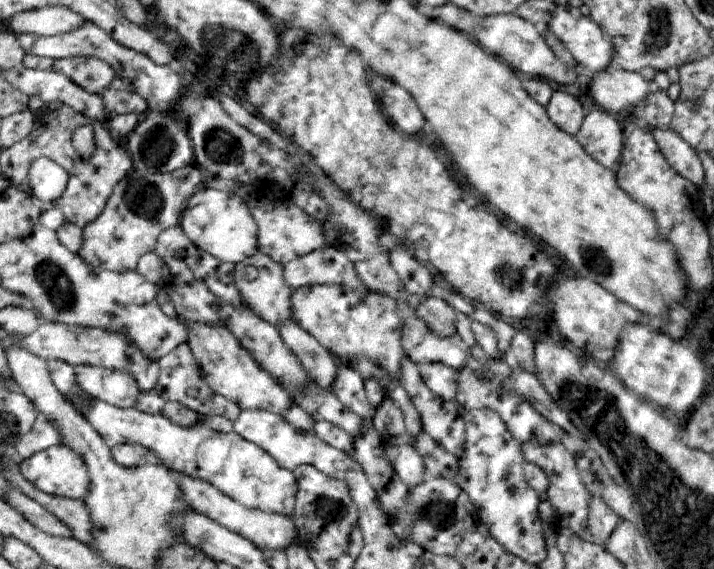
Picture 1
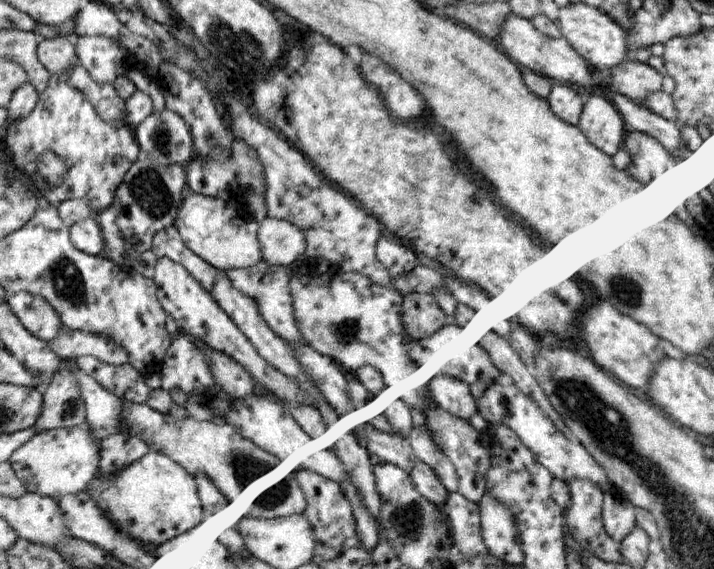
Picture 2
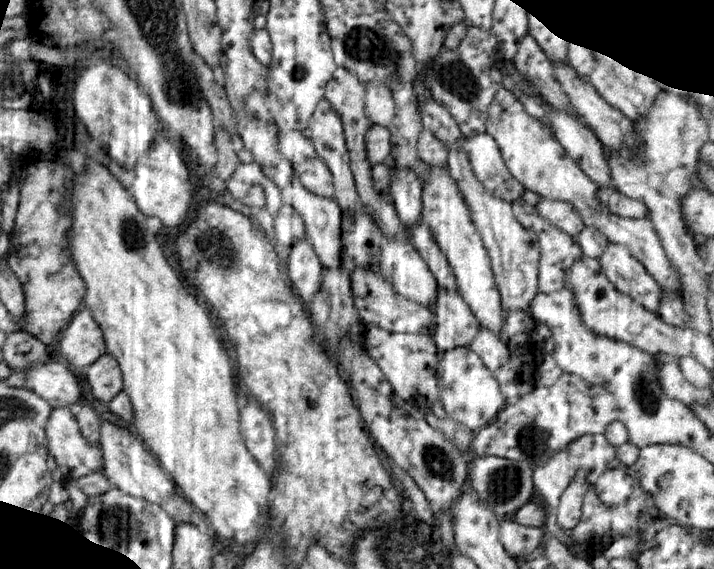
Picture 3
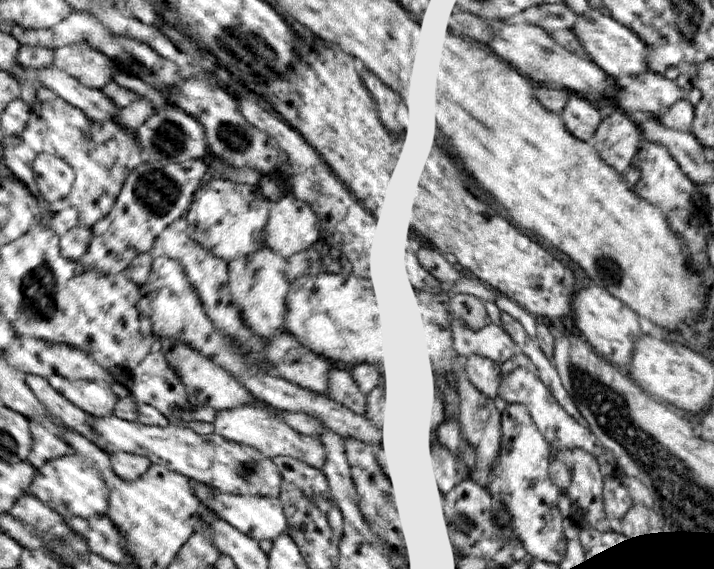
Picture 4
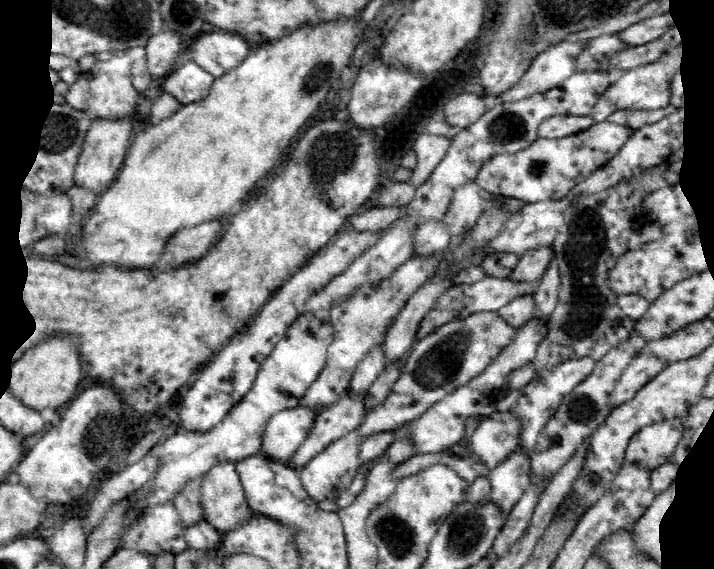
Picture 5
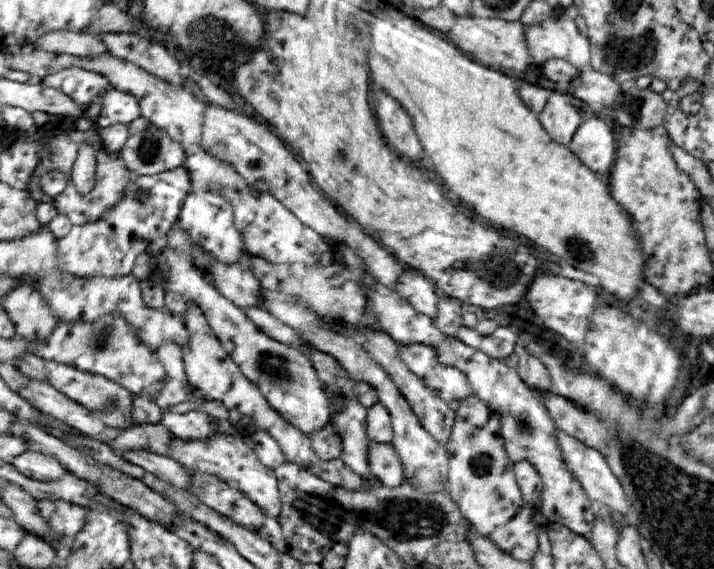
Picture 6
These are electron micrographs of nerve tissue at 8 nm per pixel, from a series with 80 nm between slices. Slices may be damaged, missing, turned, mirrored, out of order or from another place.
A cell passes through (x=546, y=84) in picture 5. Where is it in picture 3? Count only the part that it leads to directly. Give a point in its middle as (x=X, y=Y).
(x=205, y=37)

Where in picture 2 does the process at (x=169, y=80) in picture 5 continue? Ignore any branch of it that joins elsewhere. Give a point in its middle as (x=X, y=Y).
(x=564, y=102)

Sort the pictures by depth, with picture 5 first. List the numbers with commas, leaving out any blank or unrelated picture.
5, 6, 3, 1, 4, 2

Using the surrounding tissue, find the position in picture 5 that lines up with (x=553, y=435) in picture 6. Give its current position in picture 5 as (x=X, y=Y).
(x=516, y=96)

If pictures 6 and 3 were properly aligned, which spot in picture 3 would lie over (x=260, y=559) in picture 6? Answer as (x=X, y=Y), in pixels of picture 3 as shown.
(x=532, y=51)

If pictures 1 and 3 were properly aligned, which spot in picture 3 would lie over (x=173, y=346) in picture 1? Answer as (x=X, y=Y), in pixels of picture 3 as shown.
(x=551, y=290)

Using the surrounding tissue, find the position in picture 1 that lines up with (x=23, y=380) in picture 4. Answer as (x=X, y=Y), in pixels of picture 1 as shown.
(x=53, y=368)

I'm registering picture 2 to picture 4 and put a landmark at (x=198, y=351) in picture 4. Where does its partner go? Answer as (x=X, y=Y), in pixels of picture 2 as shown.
(x=218, y=342)

